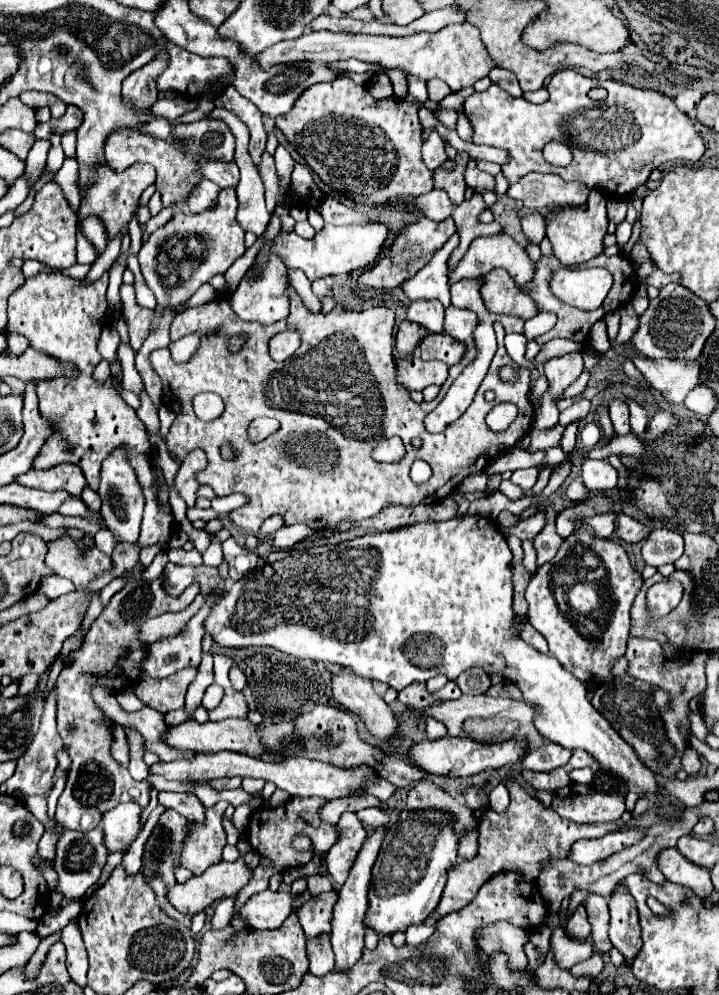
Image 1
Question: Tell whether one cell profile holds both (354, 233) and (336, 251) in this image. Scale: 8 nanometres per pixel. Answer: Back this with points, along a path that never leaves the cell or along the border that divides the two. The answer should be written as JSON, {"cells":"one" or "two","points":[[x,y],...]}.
{"cells":"one","points":[[347,245]]}

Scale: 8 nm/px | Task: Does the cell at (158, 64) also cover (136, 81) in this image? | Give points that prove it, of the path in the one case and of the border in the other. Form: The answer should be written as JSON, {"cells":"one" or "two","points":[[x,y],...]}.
{"cells":"one","points":[[146,72]]}

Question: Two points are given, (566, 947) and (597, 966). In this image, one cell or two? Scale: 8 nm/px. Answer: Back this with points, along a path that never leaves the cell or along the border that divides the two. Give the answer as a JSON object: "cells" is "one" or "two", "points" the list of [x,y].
{"cells":"two","points":[[570,970],[576,963],[583,962],[583,960],[588,960],[594,954],[595,950]]}

